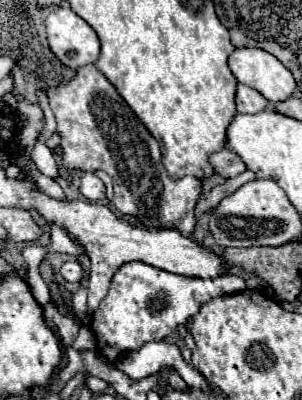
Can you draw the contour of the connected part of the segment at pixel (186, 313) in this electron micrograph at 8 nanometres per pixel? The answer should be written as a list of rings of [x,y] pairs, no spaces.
[[[127,262],[115,272],[107,296],[91,318],[91,330],[97,334],[97,348],[111,346],[123,354],[141,348],[145,342],[163,340],[173,334],[179,324],[185,324],[191,316],[195,316],[205,302],[243,292],[245,288],[243,278],[239,276],[201,280],[171,274],[143,262]]]

